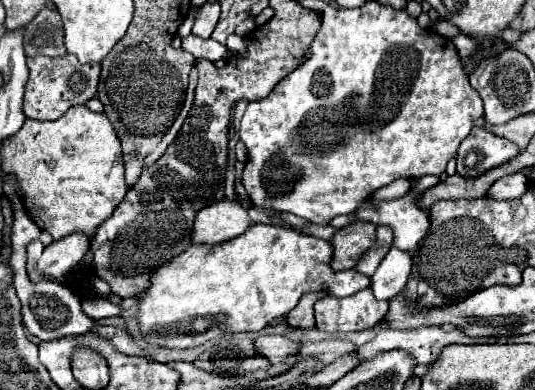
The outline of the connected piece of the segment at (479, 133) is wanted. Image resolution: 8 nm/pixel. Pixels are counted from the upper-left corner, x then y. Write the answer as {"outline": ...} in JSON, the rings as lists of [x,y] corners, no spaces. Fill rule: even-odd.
{"outline":[[[475,126],[457,150],[457,174],[477,178],[495,166],[513,160],[517,154],[519,150],[513,142],[487,132],[483,126]]]}

